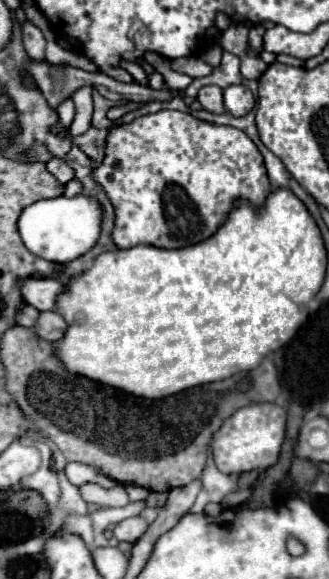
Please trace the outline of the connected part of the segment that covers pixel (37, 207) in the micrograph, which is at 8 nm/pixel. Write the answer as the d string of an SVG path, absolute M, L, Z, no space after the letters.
M62 195L62 197L42 199L28 205L18 219L18 231L30 253L62 265L62 263L74 261L76 257L84 255L94 247L100 235L100 219L102 219L102 209L92 197Z

